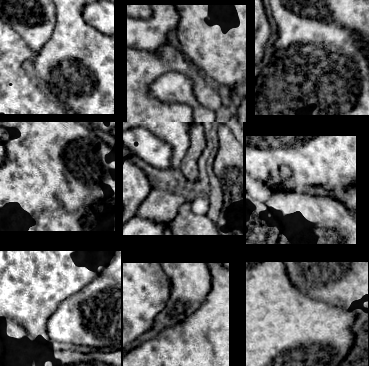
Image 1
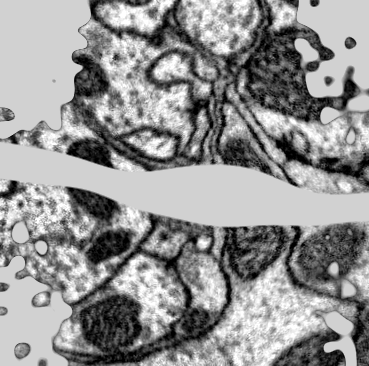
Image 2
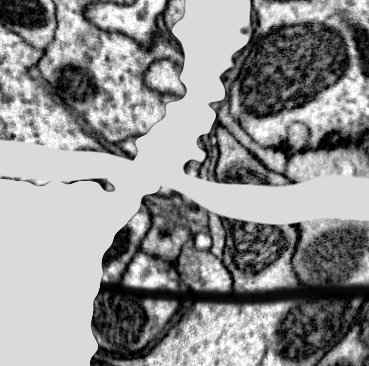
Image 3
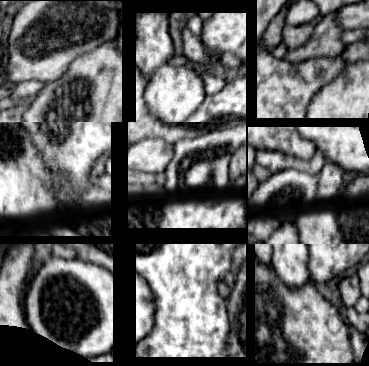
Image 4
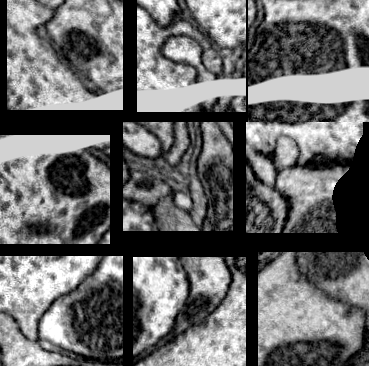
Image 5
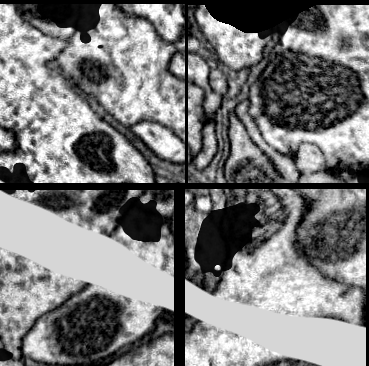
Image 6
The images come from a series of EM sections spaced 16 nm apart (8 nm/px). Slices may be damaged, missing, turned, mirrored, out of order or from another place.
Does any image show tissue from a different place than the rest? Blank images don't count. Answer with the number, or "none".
4

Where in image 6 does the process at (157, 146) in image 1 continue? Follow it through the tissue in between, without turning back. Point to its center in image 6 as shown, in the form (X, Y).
(164, 145)

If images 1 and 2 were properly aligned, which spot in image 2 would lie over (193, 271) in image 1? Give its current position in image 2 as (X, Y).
(209, 283)

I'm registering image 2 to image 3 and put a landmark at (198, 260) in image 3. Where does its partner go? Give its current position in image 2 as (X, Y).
(197, 261)

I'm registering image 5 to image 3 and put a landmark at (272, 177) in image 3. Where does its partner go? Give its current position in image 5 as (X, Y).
(260, 190)

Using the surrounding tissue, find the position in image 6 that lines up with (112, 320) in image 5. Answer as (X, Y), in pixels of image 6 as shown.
(96, 325)

